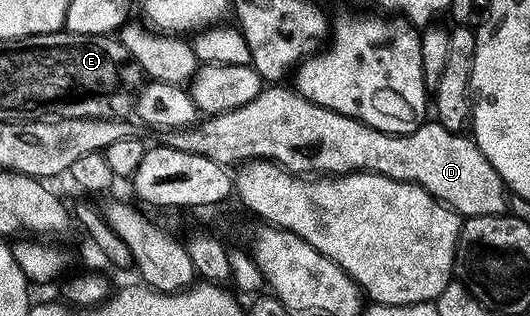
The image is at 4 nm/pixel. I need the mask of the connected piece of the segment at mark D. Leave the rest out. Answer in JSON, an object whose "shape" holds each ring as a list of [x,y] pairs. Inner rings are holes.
{"shape":[[[284,85],[269,86],[261,95],[254,97],[250,105],[242,105],[242,109],[213,115],[205,118],[205,123],[200,121],[191,127],[173,131],[167,136],[167,146],[182,153],[201,155],[229,169],[253,161],[267,161],[301,177],[371,173],[403,183],[417,183],[435,199],[452,208],[457,215],[468,219],[494,217],[509,210],[510,192],[504,178],[494,169],[494,165],[490,165],[488,158],[467,134],[455,135],[447,131],[441,123],[428,121],[412,135],[387,135],[373,127],[367,127],[365,123],[359,123],[356,119],[342,117],[342,113],[322,109],[322,105],[314,105],[296,90],[288,88],[287,91],[286,88]]]}

